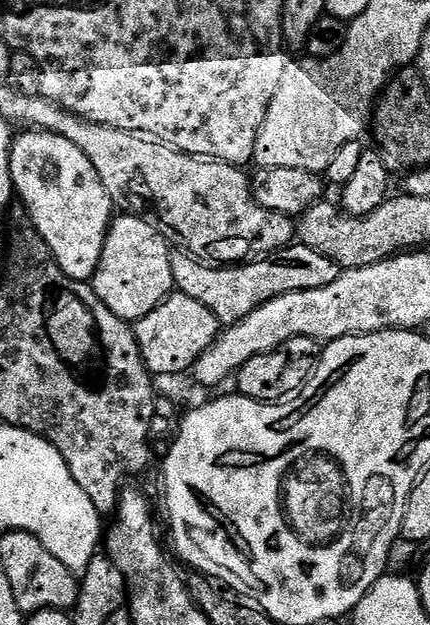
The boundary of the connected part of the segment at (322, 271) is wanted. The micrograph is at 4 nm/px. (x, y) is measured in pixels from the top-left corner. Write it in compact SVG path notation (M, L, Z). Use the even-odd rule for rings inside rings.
M298 243L279 250L277 259L255 259L234 267L216 267L186 251L175 251L171 254L171 266L175 289L189 295L189 299L197 299L197 303L205 303L205 307L209 307L209 311L217 315L220 326L223 327L236 325L241 319L245 319L245 315L274 297L302 289L325 287L333 283L333 279L337 279L341 272L338 265L325 259L325 255Z

